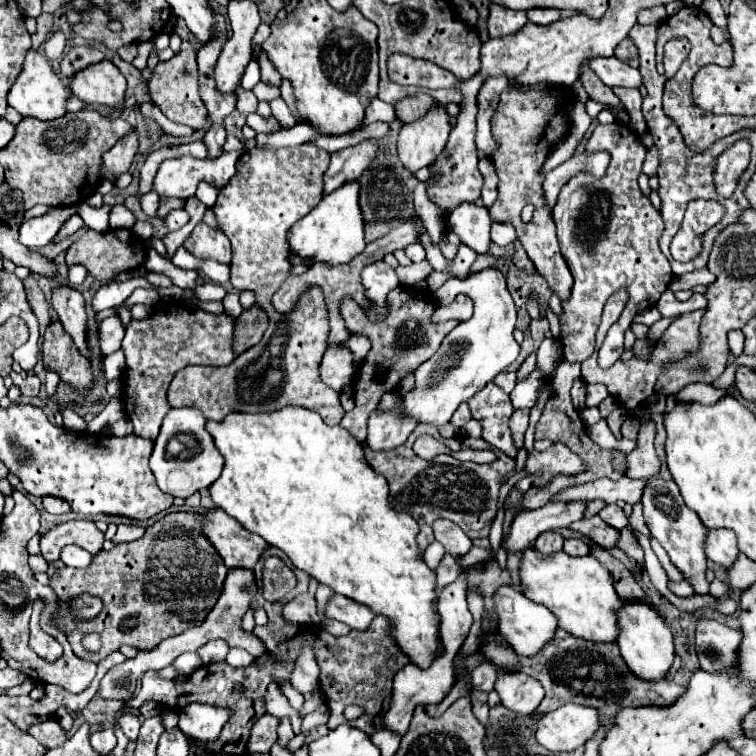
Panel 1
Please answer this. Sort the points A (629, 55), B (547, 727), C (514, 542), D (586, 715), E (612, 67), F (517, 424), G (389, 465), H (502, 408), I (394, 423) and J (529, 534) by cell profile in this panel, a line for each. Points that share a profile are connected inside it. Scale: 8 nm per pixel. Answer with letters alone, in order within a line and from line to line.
A
B D
C J
E
F
G
H
I

